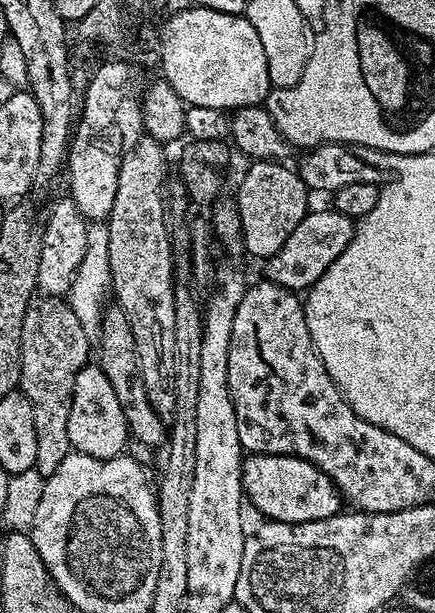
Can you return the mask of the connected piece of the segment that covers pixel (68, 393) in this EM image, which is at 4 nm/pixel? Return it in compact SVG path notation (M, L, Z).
M41 295L28 305L20 339L19 391L24 392L26 398L30 398L30 406L34 406L34 431L38 433L35 468L41 477L54 474L54 470L62 466L62 458L72 451L66 425L70 423L74 378L90 360L88 344L90 337L67 299Z

